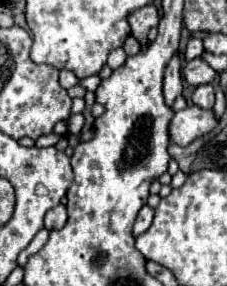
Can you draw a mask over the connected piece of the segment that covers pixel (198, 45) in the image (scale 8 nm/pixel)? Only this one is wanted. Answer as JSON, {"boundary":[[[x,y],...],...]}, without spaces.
{"boundary":[[[192,37],[192,39],[188,41],[188,45],[186,45],[184,57],[186,57],[186,61],[192,61],[192,59],[200,57],[202,51],[204,51],[204,47],[202,47],[202,39],[200,39],[200,37]]]}

